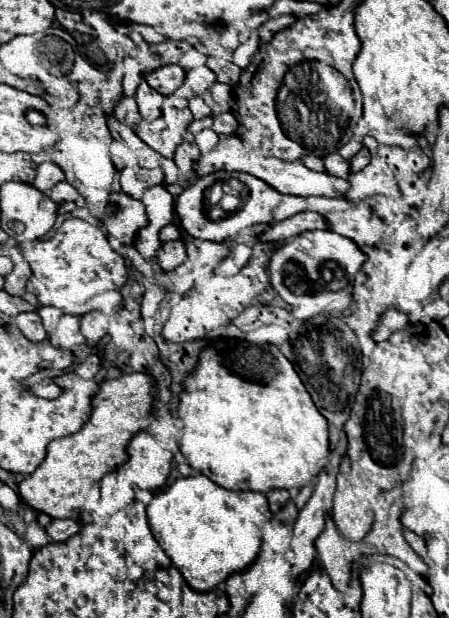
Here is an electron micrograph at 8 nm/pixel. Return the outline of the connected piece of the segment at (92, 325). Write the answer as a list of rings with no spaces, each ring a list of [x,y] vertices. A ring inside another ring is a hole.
[[[92,310],[84,316],[80,316],[80,334],[84,336],[86,346],[90,350],[98,344],[98,340],[106,334],[106,330],[108,330],[108,322],[100,310]]]

